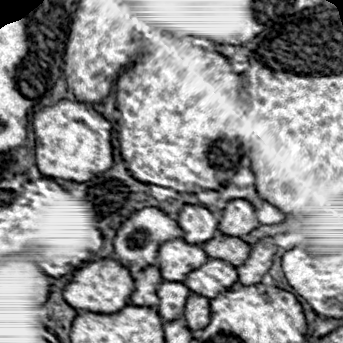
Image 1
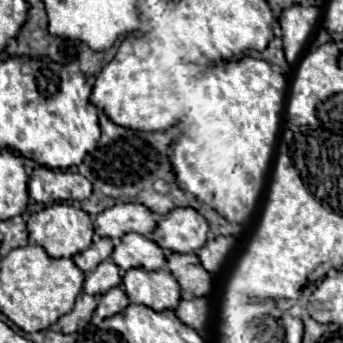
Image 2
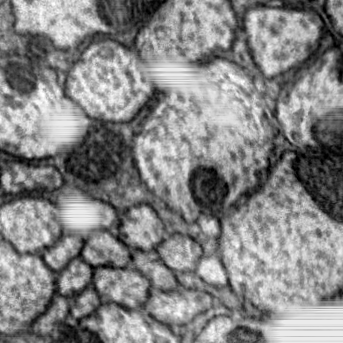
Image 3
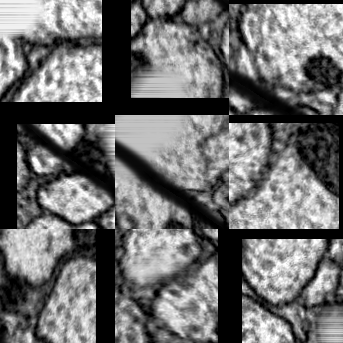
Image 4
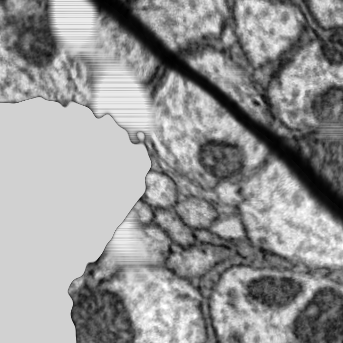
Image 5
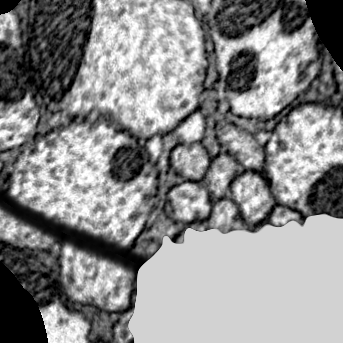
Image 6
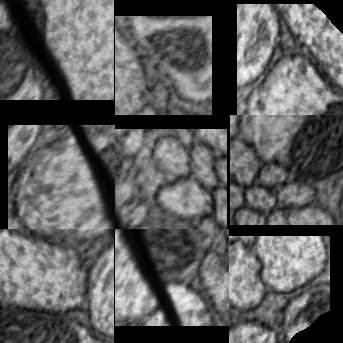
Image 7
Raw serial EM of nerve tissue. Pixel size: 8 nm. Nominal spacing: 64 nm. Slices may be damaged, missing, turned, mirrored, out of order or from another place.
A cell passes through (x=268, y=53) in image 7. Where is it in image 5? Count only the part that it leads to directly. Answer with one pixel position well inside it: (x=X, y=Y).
(x=260, y=311)

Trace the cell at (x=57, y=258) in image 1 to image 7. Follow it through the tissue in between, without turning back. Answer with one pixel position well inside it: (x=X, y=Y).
(x=226, y=294)

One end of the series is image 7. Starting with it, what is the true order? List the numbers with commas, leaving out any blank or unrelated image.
7, 5, 3, 2, 6, 4, 1

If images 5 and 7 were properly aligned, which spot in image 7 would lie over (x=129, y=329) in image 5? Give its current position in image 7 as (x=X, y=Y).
(x=313, y=115)

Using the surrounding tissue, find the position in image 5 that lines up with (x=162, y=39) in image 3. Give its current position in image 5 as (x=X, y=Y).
(x=152, y=20)

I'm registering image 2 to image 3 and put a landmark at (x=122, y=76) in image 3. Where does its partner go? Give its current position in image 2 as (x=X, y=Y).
(x=159, y=78)

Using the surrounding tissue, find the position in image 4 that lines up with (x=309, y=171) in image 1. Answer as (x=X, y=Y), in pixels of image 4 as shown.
(x=165, y=158)

